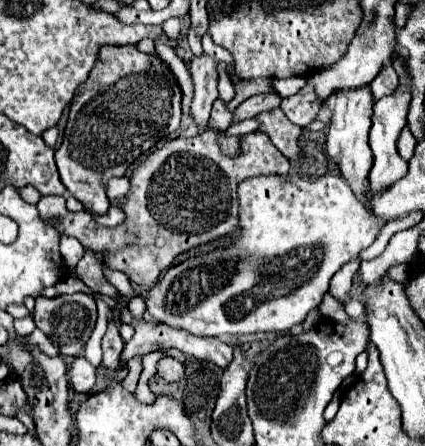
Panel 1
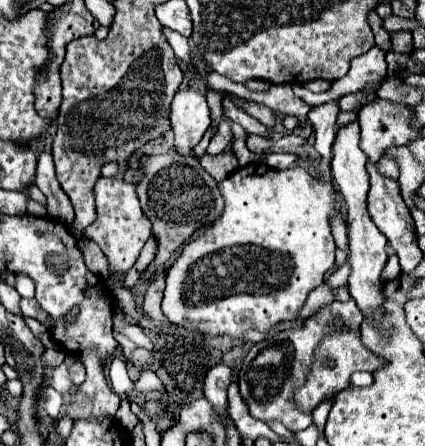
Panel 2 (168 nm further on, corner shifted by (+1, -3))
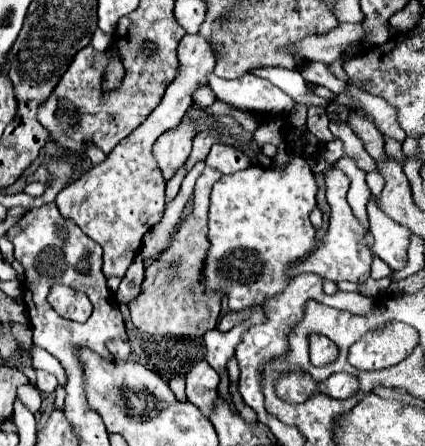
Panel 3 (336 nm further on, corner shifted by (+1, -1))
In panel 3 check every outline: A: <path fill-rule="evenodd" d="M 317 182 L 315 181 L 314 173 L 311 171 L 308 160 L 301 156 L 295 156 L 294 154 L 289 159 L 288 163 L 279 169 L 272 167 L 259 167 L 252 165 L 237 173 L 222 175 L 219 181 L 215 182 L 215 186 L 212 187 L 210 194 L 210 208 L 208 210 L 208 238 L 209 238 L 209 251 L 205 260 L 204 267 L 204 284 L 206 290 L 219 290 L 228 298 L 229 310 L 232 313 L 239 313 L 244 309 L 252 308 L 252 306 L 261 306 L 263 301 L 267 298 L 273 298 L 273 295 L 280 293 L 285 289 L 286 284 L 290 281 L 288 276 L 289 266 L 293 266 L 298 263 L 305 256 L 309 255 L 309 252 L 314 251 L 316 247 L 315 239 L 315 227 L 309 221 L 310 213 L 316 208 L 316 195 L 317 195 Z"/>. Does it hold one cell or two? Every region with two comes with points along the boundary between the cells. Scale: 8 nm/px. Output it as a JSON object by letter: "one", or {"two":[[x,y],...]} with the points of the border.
{"A":"one"}

